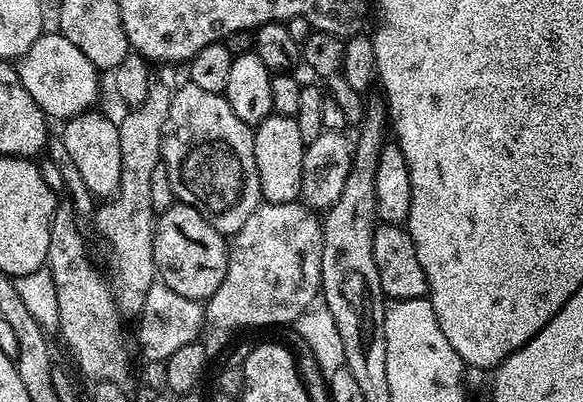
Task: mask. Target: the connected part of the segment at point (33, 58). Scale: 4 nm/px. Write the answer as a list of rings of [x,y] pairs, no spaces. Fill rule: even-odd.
[[[43,32],[28,48],[28,52],[17,59],[16,69],[20,84],[28,92],[47,119],[69,120],[77,114],[87,113],[98,98],[100,71],[62,33]]]

